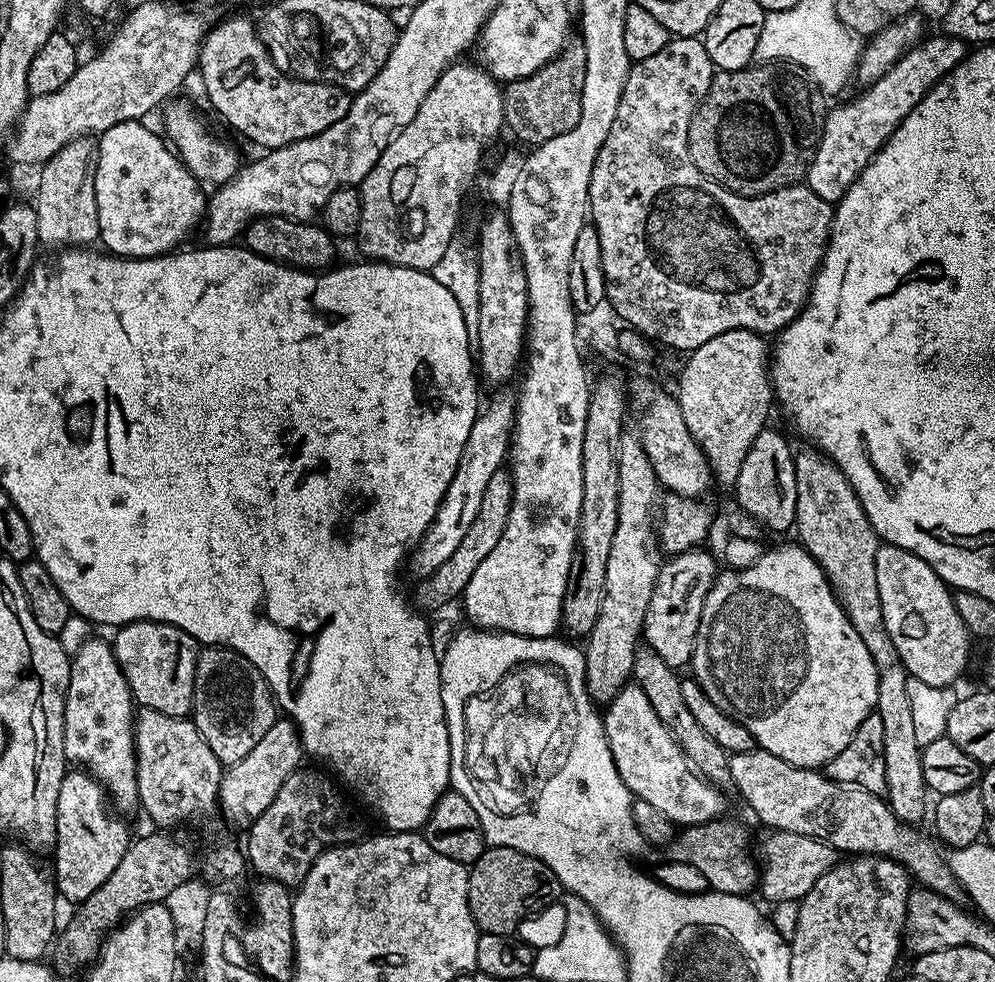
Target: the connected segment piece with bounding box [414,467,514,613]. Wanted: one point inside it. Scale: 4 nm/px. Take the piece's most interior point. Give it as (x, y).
(448, 583)

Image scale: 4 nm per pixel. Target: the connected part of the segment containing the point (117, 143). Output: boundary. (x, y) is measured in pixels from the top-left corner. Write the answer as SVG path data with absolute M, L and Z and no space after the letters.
M139 120L118 122L110 130L99 133L100 157L96 167L94 190L98 194L99 243L111 255L143 258L165 255L180 244L192 231L201 227L206 216L206 192L201 181L183 164L159 131L151 132Z

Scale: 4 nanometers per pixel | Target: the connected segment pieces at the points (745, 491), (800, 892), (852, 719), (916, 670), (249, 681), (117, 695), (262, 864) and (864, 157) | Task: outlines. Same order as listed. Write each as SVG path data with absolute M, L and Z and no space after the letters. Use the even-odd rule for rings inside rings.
M765 430L754 438L754 446L742 462L742 471L734 485L736 500L740 503L739 511L752 517L757 525L769 528L772 532L784 532L796 522L796 461L794 448L780 432Z
M793 832L767 833L768 837L760 844L760 854L764 858L764 866L759 869L758 892L776 904L784 904L787 900L800 901L803 896L838 863L838 853L826 842L818 838L810 838Z
M799 543L780 544L777 548L770 547L764 550L752 566L745 569L724 570L717 575L712 589L706 594L705 604L702 606L701 621L698 622L696 648L693 650L690 663L691 675L700 683L702 690L706 690L706 696L722 714L730 714L730 718L737 720L750 734L754 734L757 745L764 748L770 754L778 754L786 762L790 762L799 768L815 768L827 766L830 761L854 738L858 726L875 709L878 702L878 670L874 666L874 658L870 658L870 650L858 638L858 630L848 621L848 616L836 599L836 593L824 577L820 564Z
M887 542L881 543L876 565L882 618L909 677L929 686L955 685L955 680L968 668L974 640L958 615L949 585L925 560Z
M204 646L196 659L190 719L221 765L246 758L278 718L278 705L264 675L233 648Z
M93 638L87 640L71 657L72 669L68 692L64 696L64 759L82 766L83 771L92 776L98 783L104 785L111 803L119 811L137 811L140 795L138 794L138 778L136 777L136 729L134 727L134 701L128 685L128 677L120 667L112 645L106 639Z
M297 770L294 774L290 774L290 778L286 778L286 782L282 782L282 790L278 790L274 802L270 802L270 806L266 806L262 818L255 820L246 832L246 836L248 836L246 860L251 871L253 868L257 872L255 874L257 877L282 882L289 890L299 888L301 882L306 878L310 866L322 853L341 844L357 843L365 835L363 822L352 813L351 806L336 793L337 785L327 775L324 777L319 776L316 772L304 771Z
M947 34L929 35L909 48L882 78L867 85L853 100L840 104L824 118L824 129L808 167L806 183L818 198L835 205L854 186L872 157L898 130L898 126L922 102L924 95L963 62L970 48L965 41ZM929 39L929 40L928 40Z

